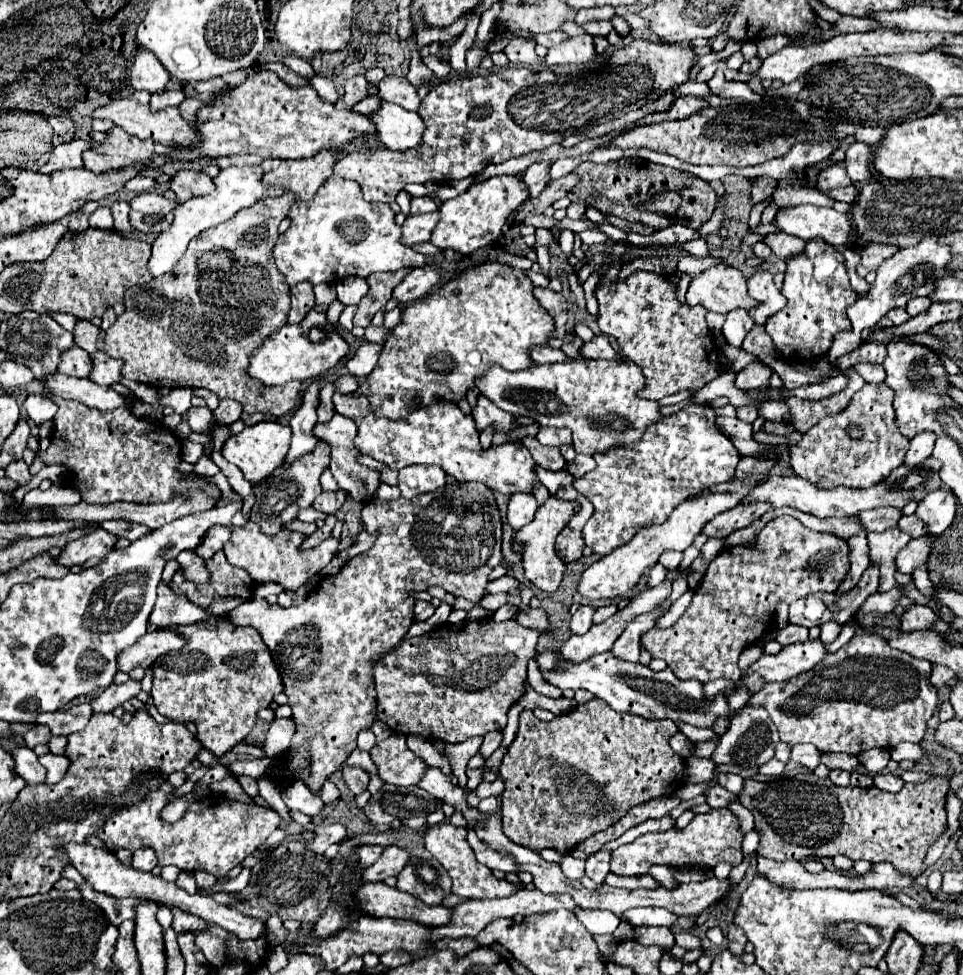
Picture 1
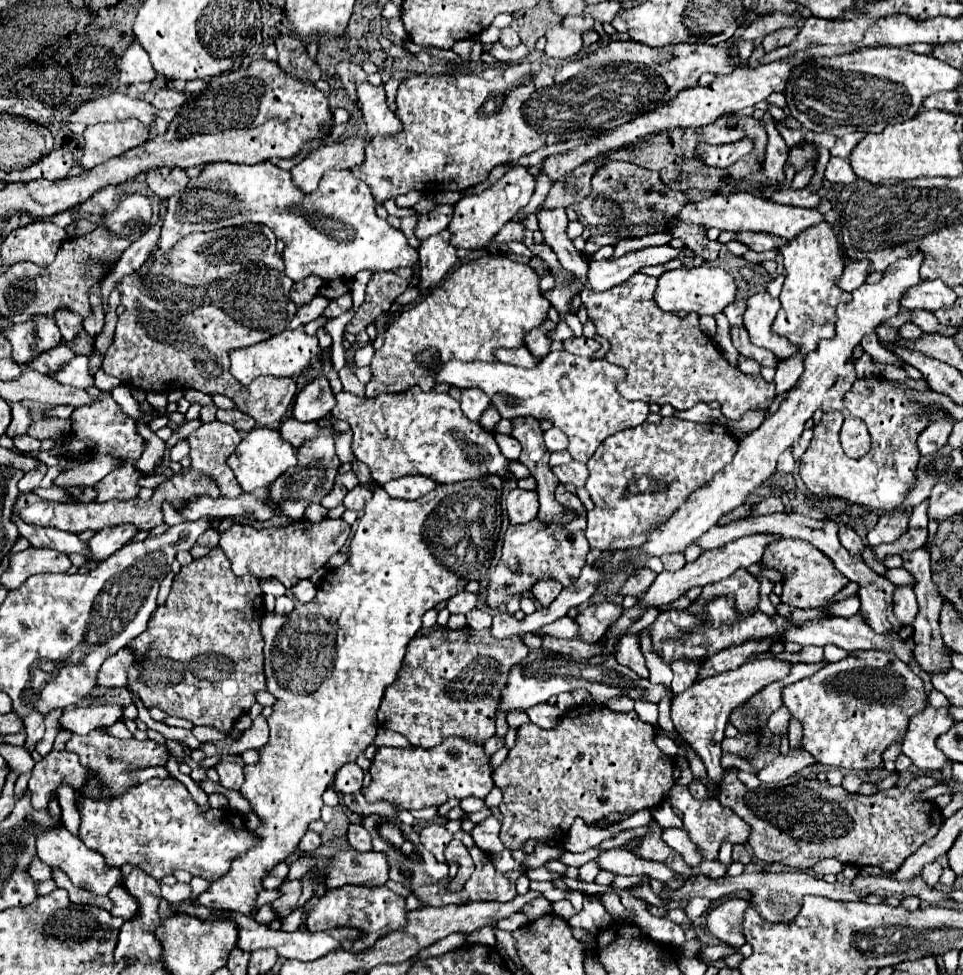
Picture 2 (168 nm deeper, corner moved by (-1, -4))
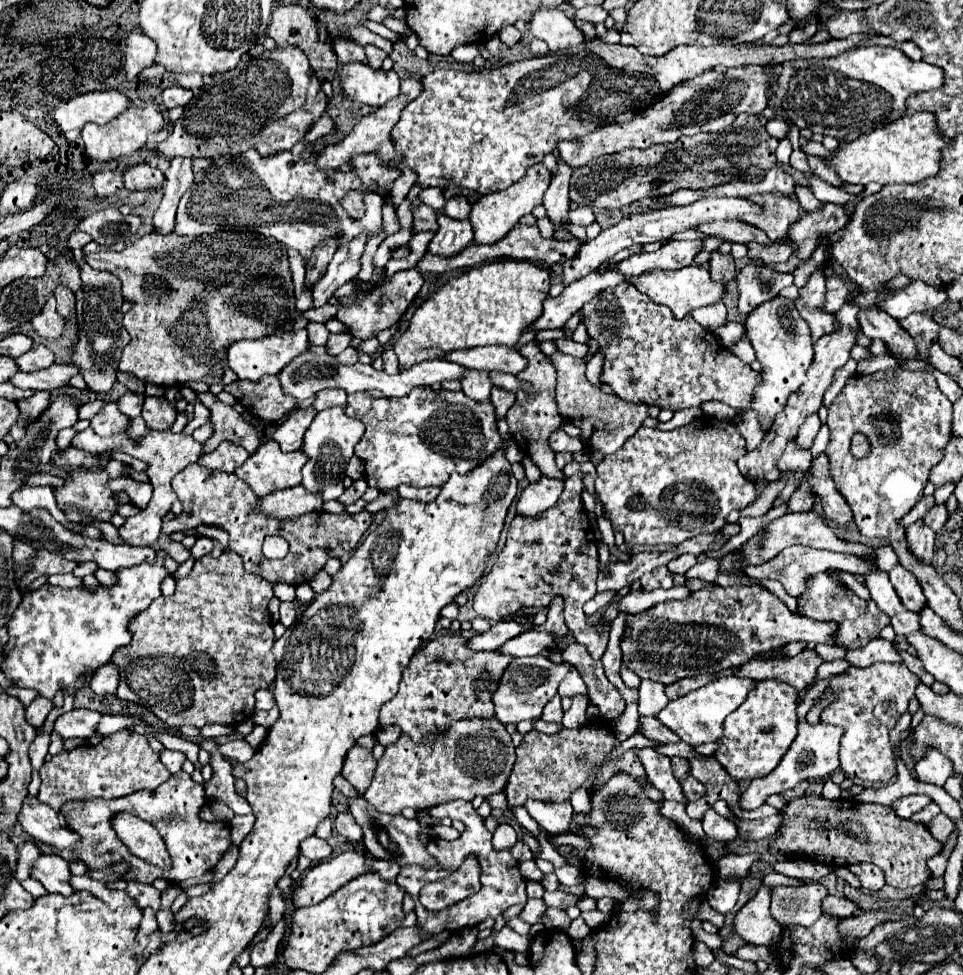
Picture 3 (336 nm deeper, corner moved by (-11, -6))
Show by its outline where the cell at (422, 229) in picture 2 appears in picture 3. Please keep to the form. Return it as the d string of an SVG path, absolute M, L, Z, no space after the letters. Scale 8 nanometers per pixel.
M454 196L452 200L446 202L442 212L454 220L466 220L470 214L470 202L466 196Z

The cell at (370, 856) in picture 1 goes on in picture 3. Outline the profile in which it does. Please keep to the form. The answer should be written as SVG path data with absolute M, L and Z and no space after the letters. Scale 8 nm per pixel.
M340 812L334 820L334 826L338 830L338 834L346 836L352 842L362 842L364 840L364 832L362 828L356 824L356 820L350 816L350 812Z

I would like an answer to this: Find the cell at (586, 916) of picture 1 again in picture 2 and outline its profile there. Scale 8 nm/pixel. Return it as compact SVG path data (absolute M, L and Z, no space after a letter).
M568 900L554 902L554 904L552 904L552 910L554 910L556 916L560 916L560 918L564 918L564 920L568 920L570 916L574 916L574 908L572 908L572 904L570 904Z

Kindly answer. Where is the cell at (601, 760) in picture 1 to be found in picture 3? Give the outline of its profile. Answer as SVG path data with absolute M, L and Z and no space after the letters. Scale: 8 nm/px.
M596 718L594 722L588 722L576 730L562 728L558 734L544 734L538 730L530 730L528 734L524 734L522 744L516 748L516 762L514 762L512 774L508 778L508 784L504 788L506 798L508 798L508 808L524 806L524 802L530 798L544 800L544 802L568 802L572 792L578 790L582 784L586 784L586 780L590 778L592 770L598 764L600 764L600 768L592 780L592 786L588 788L588 794L596 792L596 788L600 788L600 784L606 784L612 776L628 774L636 782L640 782L640 786L644 788L644 792L648 792L648 798L652 802L662 802L664 794L648 780L646 770L644 770L636 750L628 750L622 756L610 758L610 754L620 744L622 742L614 734L614 730L610 726L606 726L606 722L602 718Z

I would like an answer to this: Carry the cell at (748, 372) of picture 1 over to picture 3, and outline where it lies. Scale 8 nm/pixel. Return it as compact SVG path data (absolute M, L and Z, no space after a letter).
M742 338L736 346L732 346L730 348L740 360L744 360L744 364L752 364L754 360L756 360L756 356L754 356L754 348L752 348L752 344L748 342L748 338Z

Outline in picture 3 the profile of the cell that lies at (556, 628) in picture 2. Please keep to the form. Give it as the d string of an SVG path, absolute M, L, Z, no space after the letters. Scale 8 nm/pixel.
M530 630L524 632L512 640L508 640L500 652L510 654L510 656L536 656L542 654L544 650L552 648L558 640L552 640L552 636L548 636L548 632L544 630Z

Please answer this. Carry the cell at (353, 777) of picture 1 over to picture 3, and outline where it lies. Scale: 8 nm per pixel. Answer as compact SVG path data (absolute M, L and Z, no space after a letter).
M360 746L352 748L344 760L342 776L360 792L364 794L368 790L368 784L372 782L376 770L376 760L372 758L370 750L364 750Z

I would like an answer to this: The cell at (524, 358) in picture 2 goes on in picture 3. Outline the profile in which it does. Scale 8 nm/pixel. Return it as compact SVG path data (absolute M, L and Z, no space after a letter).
M478 346L470 350L456 350L450 352L446 360L464 364L466 368L474 370L502 370L512 374L522 372L528 364L528 360L524 360L516 348L508 346Z

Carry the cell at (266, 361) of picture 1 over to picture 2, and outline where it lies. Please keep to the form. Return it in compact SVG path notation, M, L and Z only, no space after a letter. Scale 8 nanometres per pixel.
M296 328L296 330L284 330L280 334L276 334L274 338L268 338L266 342L258 342L254 346L246 346L246 348L238 348L230 352L230 374L242 382L242 384L250 384L254 378L262 376L292 376L292 374L300 374L306 366L312 364L314 358L318 358L320 354L320 346L318 346L318 338L316 336L308 336L304 332L304 328Z

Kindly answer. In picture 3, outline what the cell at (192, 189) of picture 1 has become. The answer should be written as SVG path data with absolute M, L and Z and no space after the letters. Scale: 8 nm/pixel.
M136 164L124 172L124 186L128 190L156 190L162 188L164 182L164 172L150 164Z

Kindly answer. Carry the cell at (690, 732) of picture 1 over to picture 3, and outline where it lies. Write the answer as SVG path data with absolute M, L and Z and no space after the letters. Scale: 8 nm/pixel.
M642 680L638 712L644 716L658 716L666 704L668 704L668 696L664 692L664 684L654 680Z

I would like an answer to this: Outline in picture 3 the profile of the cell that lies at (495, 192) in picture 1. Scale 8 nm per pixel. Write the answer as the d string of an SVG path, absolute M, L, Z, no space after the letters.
M536 164L536 166L528 168L524 178L520 178L508 190L480 196L480 200L476 200L472 204L472 212L470 212L470 224L474 228L474 242L476 244L494 244L494 242L502 240L518 224L518 220L524 214L530 214L534 206L542 204L542 196L546 192L550 180L552 180L552 176L544 168L544 164Z

